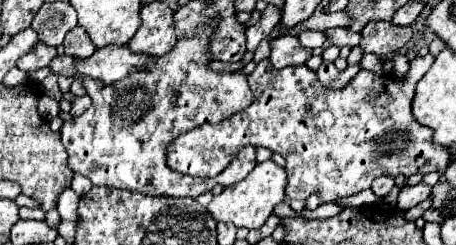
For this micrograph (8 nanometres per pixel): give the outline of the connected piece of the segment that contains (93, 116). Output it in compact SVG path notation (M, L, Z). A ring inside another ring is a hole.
M212 19L206 27L200 27L194 37L178 39L162 59L154 59L154 71L134 71L134 75L126 75L126 79L110 85L96 79L82 79L92 107L80 117L66 121L60 129L72 171L82 173L94 185L128 189L144 195L198 197L216 183L238 183L254 169L254 147L241 149L230 163L232 167L214 179L182 175L166 165L166 147L178 135L206 121L220 123L252 103L248 73L210 69L210 39L214 37L216 25L218 19Z

